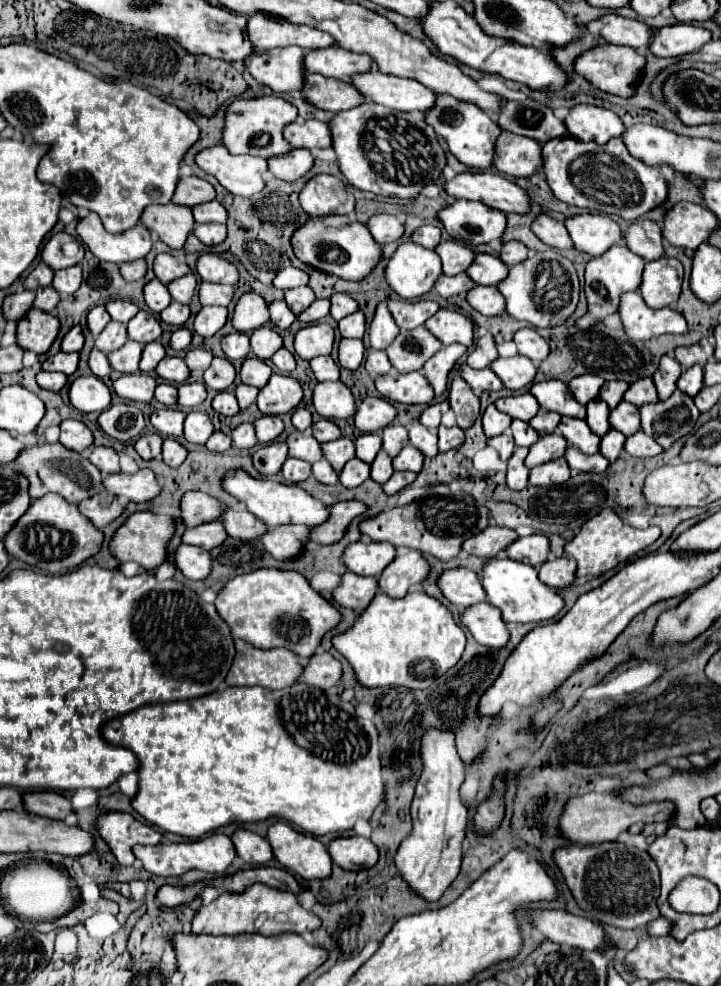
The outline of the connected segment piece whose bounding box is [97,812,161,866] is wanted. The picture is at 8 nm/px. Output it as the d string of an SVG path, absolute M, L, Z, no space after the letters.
M123 812L103 814L97 820L97 826L99 826L99 834L105 838L115 858L123 866L133 866L135 844L159 844L161 842L161 832L135 820L131 814L123 814Z

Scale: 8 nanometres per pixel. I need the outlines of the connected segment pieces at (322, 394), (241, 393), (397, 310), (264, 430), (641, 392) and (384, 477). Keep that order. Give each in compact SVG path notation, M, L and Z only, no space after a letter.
M319 382L313 392L317 414L325 418L351 418L357 412L355 398L343 382Z
M247 384L237 386L235 396L237 396L237 400L239 400L241 410L245 410L247 406L251 406L251 404L257 400L257 394L259 394L259 390L257 390L255 386L247 386Z
M389 300L389 312L393 314L393 320L403 330L413 330L415 326L425 324L427 318L431 318L441 306L437 302L419 300L419 302L407 302L407 300Z
M263 416L255 420L255 430L257 438L261 444L271 444L281 432L283 432L283 420L279 416Z
M641 378L635 384L629 386L629 390L625 392L625 400L635 404L635 406L643 406L643 404L651 404L651 402L659 402L655 384L651 378Z
M381 450L381 452L377 454L377 458L373 460L373 464L371 464L371 478L373 478L375 482L379 482L379 484L385 484L385 482L391 478L391 474L393 474L391 458L387 456L385 450Z

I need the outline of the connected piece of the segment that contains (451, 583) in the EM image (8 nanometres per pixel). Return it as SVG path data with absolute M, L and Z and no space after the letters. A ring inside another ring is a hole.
M467 568L445 570L439 578L439 588L441 588L443 596L451 604L455 604L459 610L467 610L473 604L487 600L487 594L483 590L479 576Z

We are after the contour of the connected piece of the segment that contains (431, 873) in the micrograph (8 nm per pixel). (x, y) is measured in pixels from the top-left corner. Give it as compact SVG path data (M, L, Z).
M427 730L421 744L423 774L417 782L411 804L413 830L403 838L395 866L409 888L423 900L435 902L451 886L461 866L461 842L467 828L467 808L459 798L459 786L465 778L465 766L455 748L455 734L441 730Z

